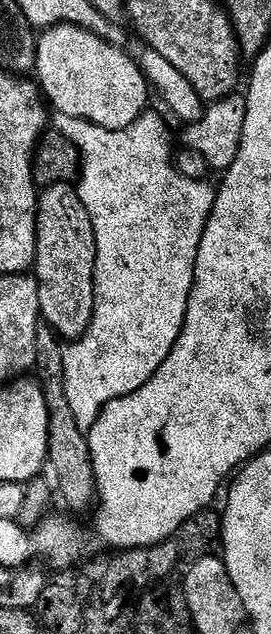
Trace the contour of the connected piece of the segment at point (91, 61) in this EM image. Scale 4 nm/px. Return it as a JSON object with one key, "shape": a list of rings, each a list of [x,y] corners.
{"shape":[[[67,24],[48,28],[38,43],[34,67],[34,72],[39,73],[37,84],[56,114],[85,119],[106,129],[124,129],[148,112],[147,77],[129,53],[122,53],[120,46],[111,45],[81,26]]]}

